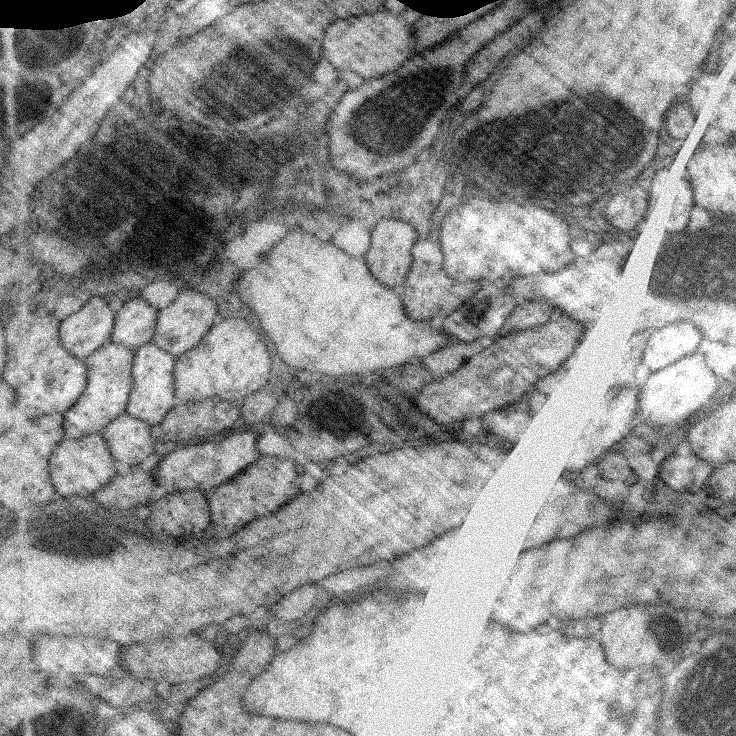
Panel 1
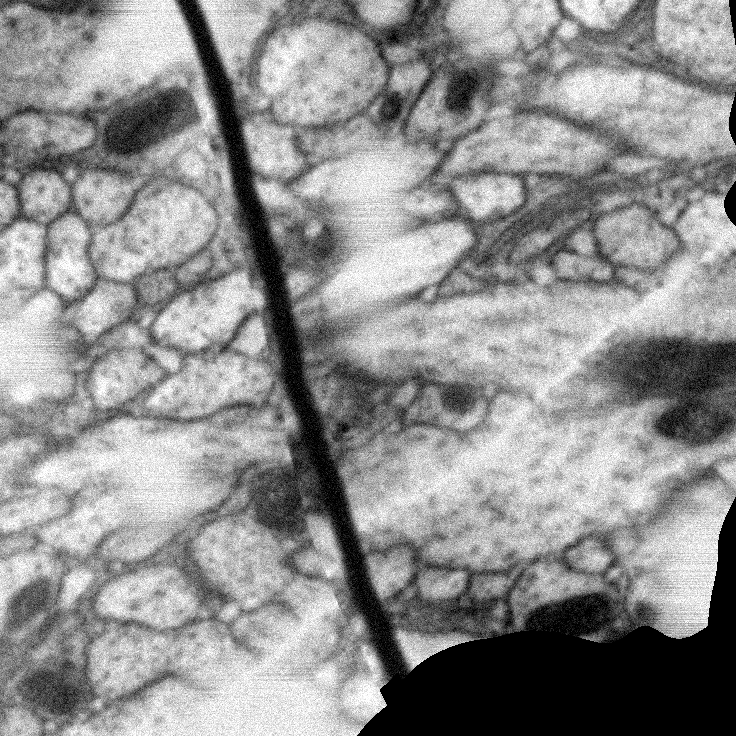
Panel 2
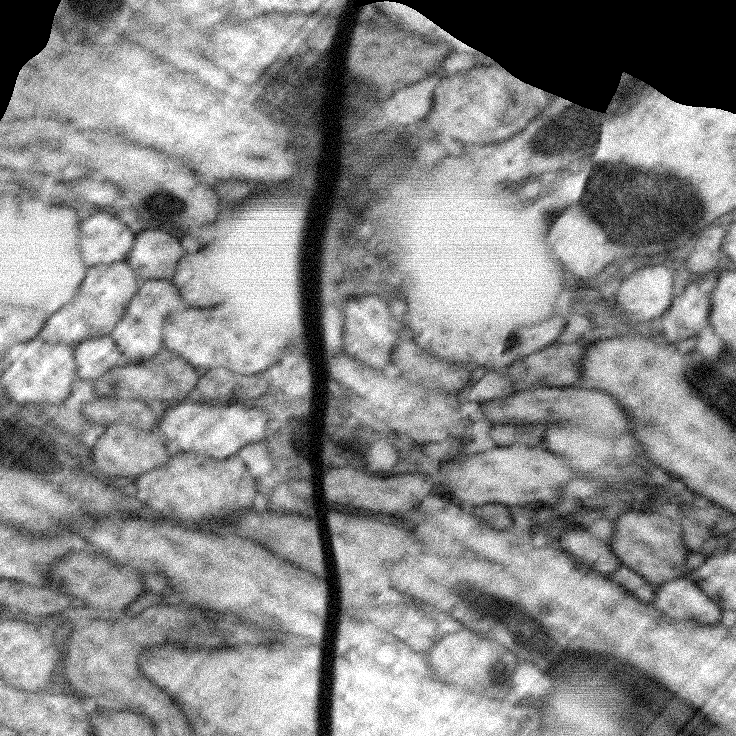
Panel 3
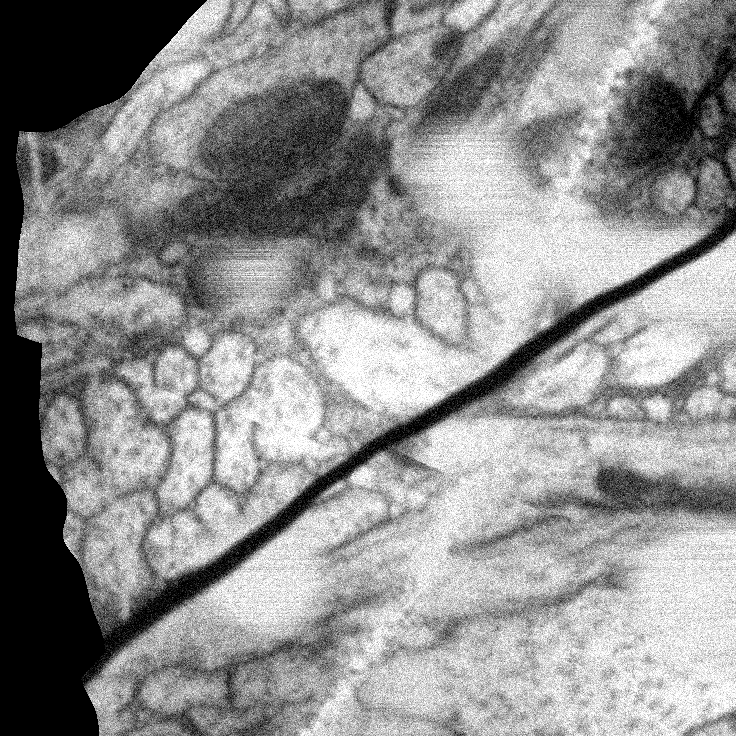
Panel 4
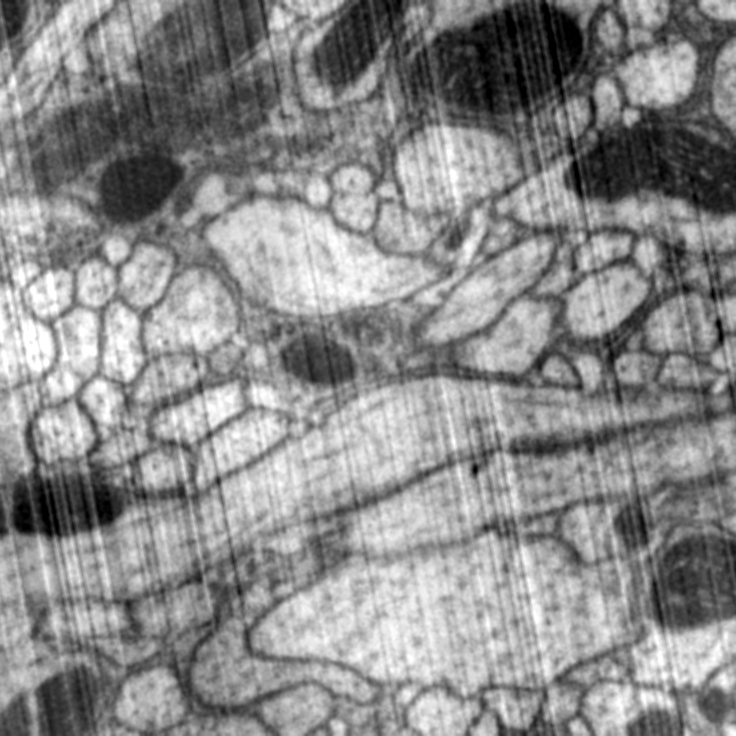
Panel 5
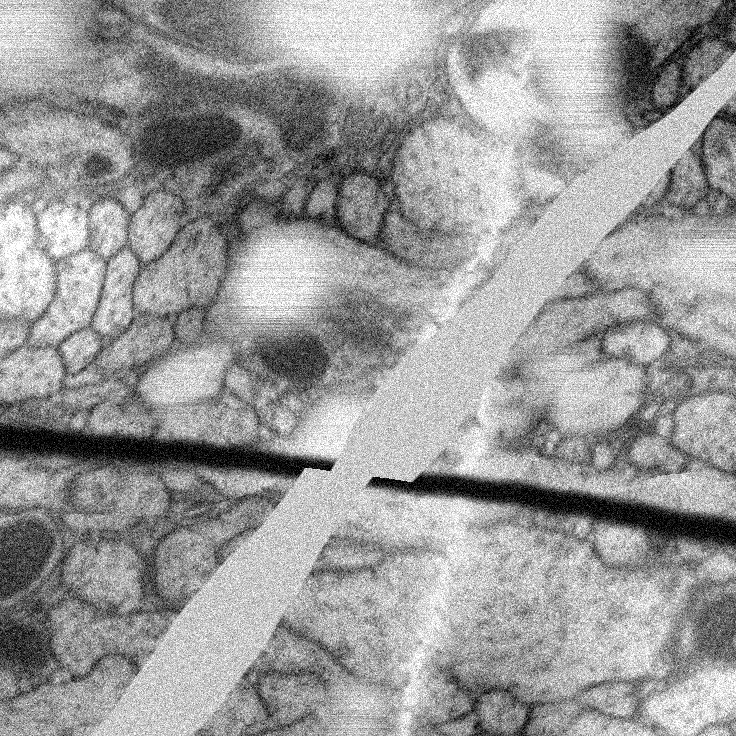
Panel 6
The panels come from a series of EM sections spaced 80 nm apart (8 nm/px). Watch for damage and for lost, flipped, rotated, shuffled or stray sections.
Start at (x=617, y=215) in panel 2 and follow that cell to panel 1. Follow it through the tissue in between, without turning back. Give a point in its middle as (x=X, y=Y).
(x=733, y=434)

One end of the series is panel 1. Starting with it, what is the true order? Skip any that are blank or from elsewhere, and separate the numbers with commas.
1, 5, 4, 6, 3, 2

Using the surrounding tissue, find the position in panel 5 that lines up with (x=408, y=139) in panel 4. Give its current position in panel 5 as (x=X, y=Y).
(x=329, y=49)

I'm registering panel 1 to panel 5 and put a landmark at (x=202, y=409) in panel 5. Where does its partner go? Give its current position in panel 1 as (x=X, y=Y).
(x=224, y=456)

